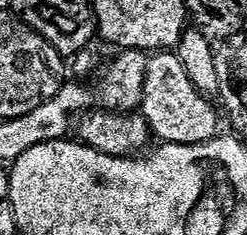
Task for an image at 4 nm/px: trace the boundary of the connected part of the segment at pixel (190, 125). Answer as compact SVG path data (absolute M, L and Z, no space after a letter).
M157 53L150 58L139 111L162 144L206 143L218 138L217 111L209 103L212 102L197 91L176 53Z

